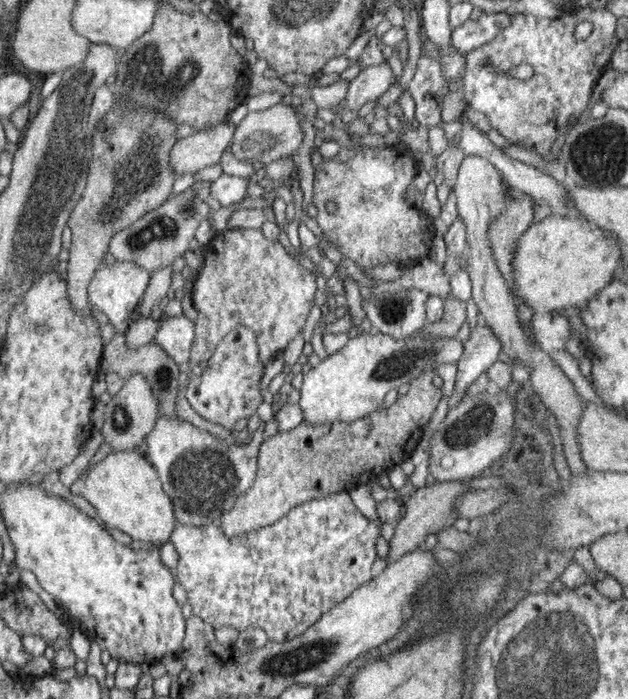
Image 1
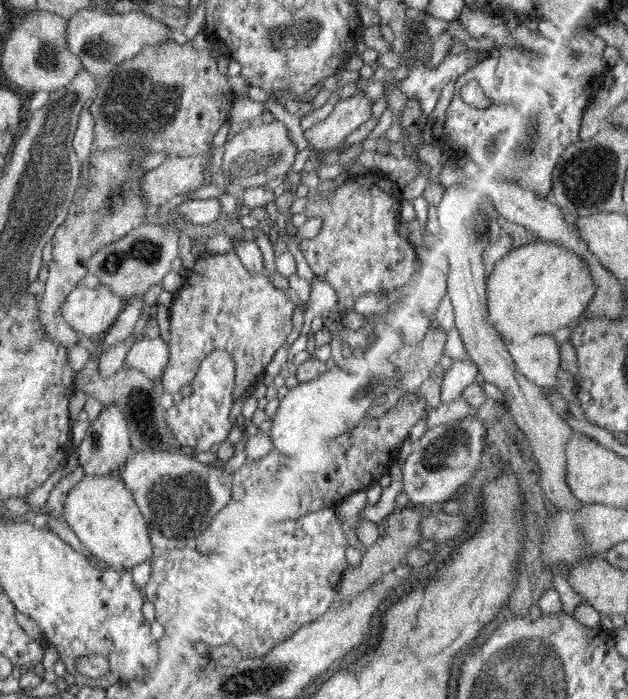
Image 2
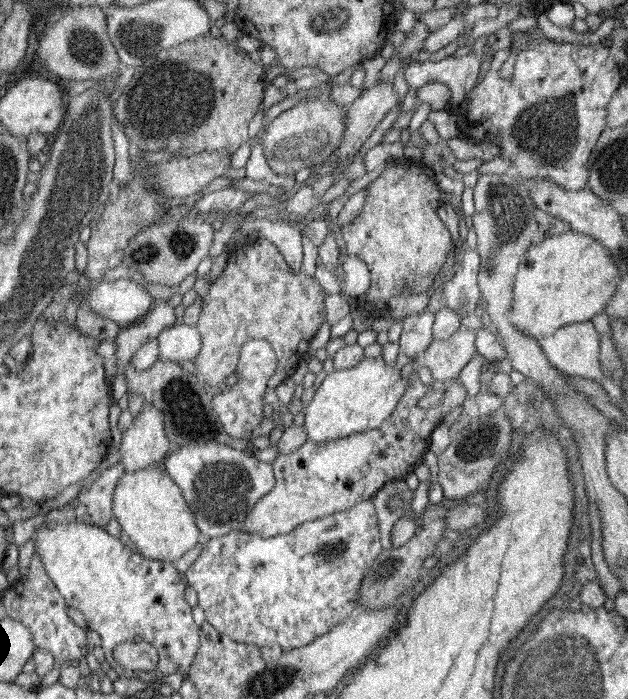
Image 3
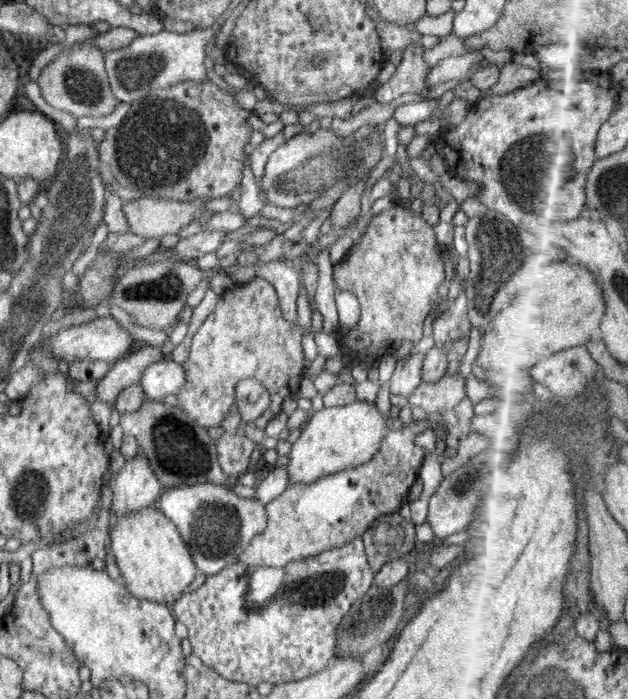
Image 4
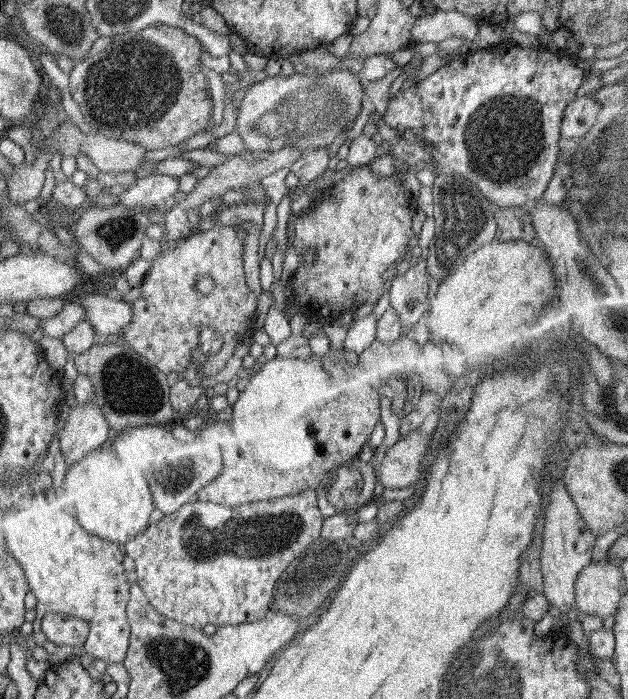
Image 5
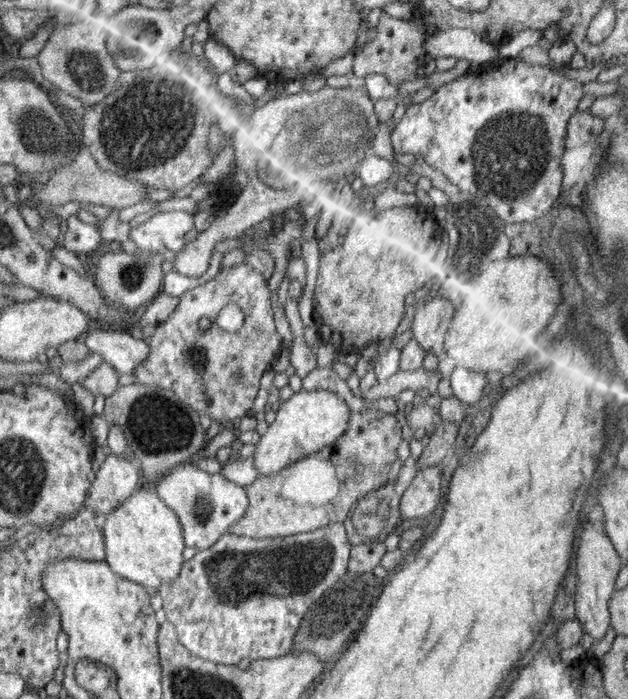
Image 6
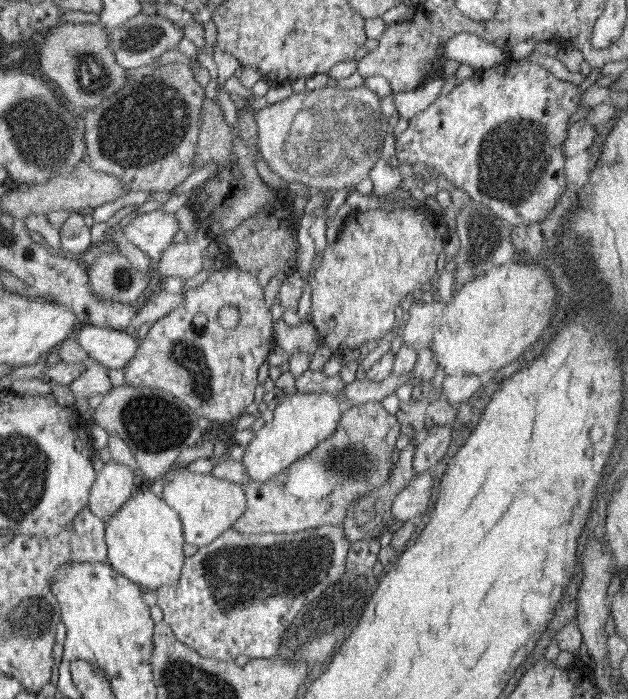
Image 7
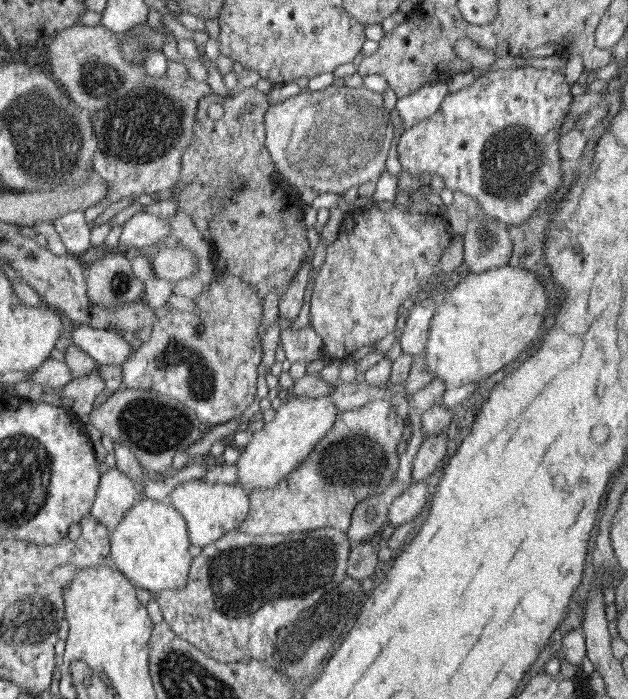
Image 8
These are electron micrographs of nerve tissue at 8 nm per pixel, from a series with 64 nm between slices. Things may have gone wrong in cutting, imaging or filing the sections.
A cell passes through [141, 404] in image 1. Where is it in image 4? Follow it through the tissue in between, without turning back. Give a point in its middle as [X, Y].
[137, 487]

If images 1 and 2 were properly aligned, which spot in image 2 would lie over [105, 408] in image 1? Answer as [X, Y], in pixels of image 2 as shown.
[78, 426]

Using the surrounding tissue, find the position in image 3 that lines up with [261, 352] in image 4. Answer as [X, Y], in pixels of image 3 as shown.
[271, 316]

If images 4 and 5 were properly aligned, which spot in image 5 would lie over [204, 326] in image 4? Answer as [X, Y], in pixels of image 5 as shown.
[162, 267]

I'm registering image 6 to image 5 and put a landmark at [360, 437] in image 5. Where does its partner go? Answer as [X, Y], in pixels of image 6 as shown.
[382, 465]

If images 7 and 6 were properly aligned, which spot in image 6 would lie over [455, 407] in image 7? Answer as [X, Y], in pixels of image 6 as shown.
[459, 410]

